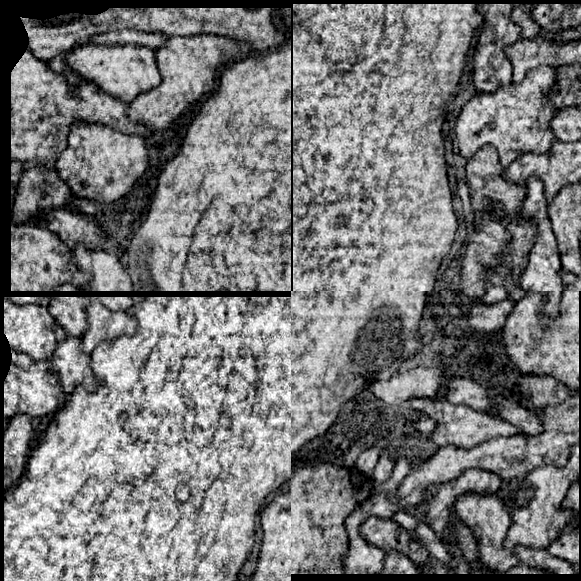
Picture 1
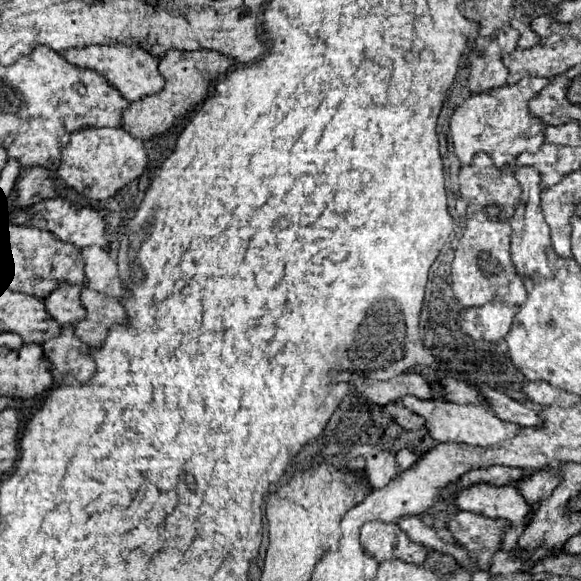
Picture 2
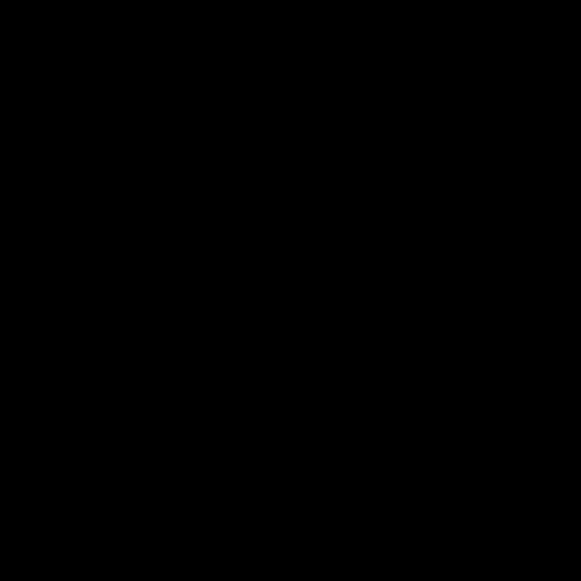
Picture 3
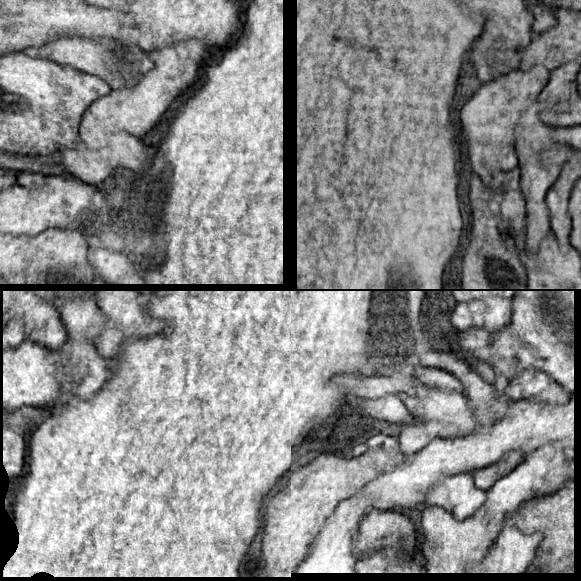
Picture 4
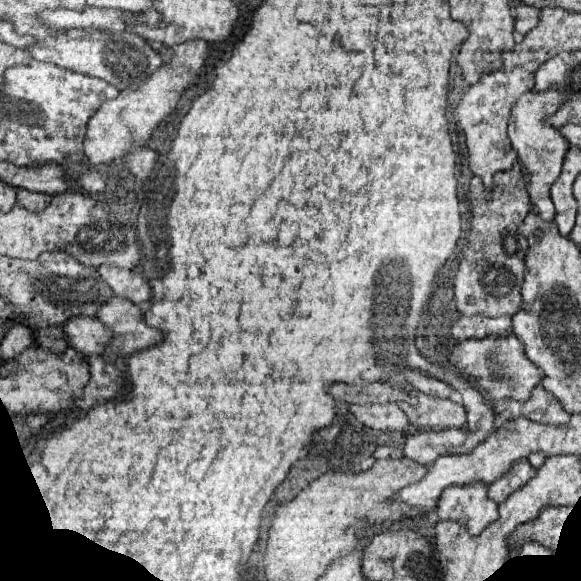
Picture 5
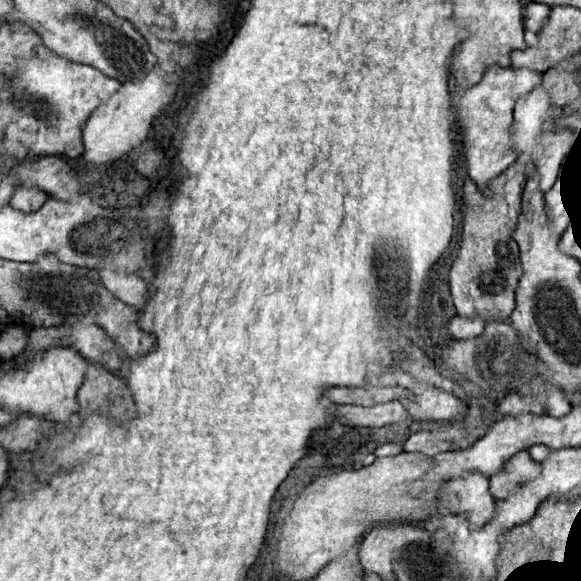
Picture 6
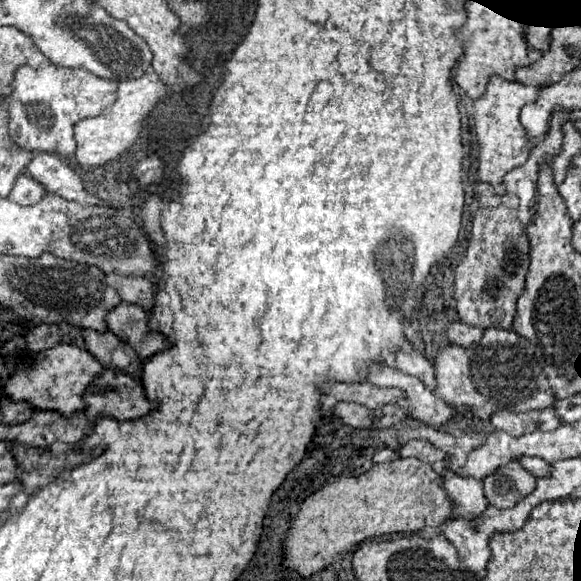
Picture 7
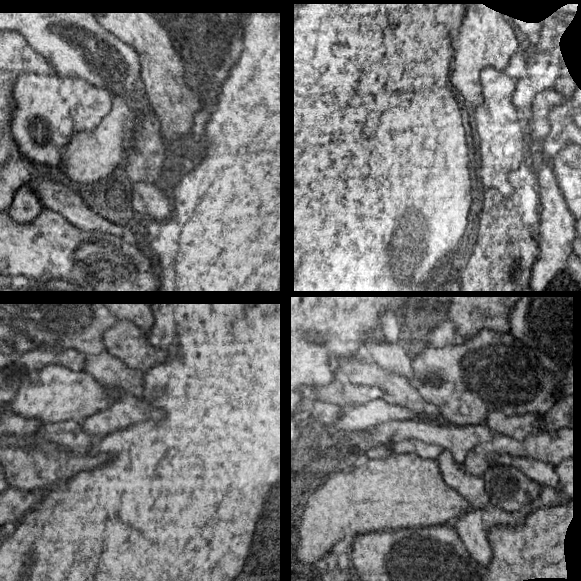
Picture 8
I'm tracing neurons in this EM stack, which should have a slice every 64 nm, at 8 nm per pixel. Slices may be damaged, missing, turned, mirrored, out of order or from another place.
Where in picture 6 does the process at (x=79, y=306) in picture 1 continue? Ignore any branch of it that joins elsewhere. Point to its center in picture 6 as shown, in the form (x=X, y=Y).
(x=92, y=343)

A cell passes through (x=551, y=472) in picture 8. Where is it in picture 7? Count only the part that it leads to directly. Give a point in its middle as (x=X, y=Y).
(x=534, y=466)

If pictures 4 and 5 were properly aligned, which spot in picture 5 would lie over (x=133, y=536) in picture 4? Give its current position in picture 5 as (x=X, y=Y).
(x=120, y=545)

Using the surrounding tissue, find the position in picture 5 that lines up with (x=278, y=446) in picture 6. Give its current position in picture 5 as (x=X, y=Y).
(x=280, y=445)

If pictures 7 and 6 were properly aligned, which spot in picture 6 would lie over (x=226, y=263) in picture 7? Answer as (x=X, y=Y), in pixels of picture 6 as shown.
(x=230, y=256)

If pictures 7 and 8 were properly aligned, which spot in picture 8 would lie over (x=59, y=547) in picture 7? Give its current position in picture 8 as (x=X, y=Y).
(x=55, y=556)

